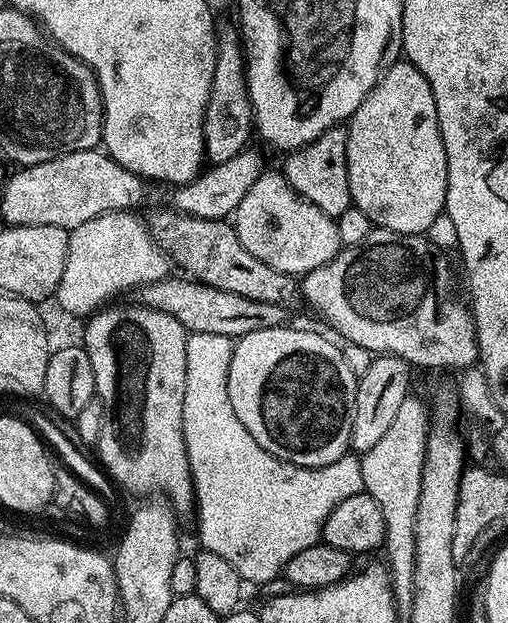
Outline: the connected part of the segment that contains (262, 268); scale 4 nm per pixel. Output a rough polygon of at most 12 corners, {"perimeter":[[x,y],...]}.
{"perimeter":[[159,209],[145,224],[188,278],[261,303],[292,274],[249,255],[226,220]]}

